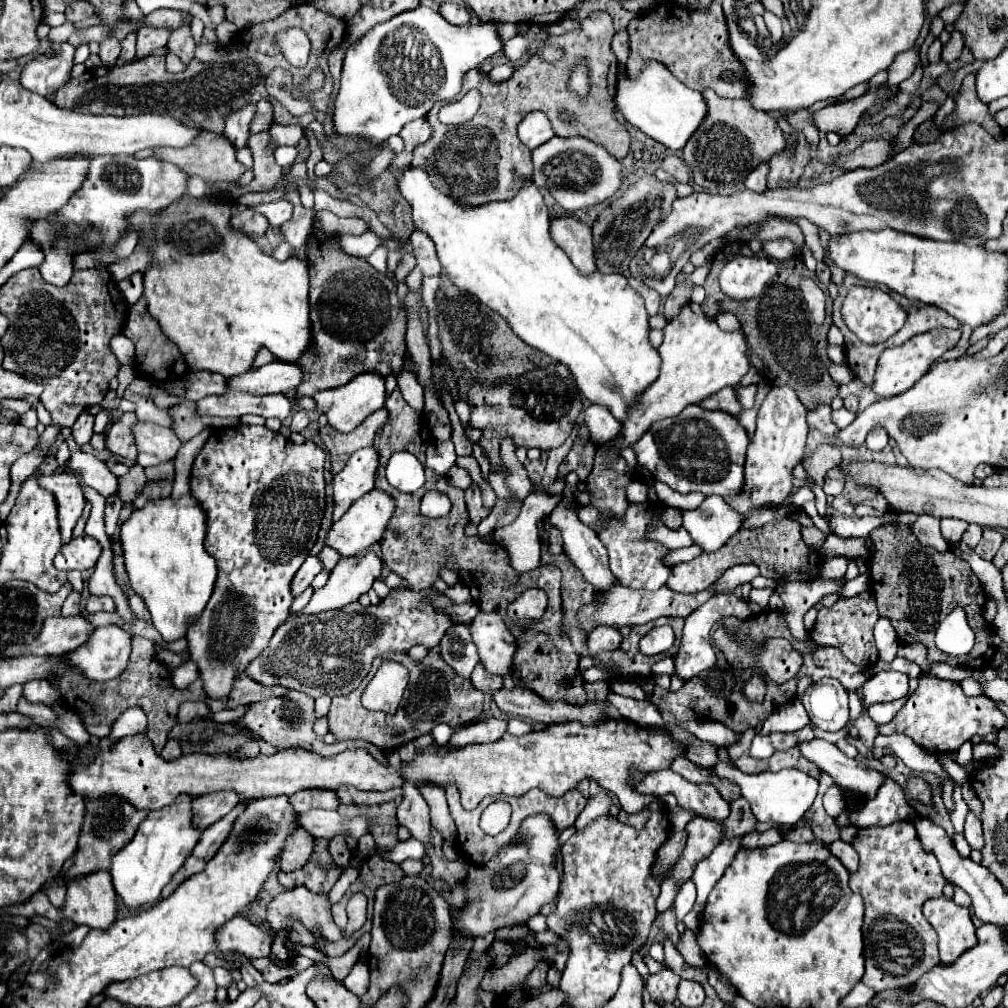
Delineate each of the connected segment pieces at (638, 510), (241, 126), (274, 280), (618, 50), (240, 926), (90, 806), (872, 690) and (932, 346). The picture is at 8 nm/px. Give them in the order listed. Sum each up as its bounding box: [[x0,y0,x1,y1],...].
[[579,501,682,590],[223,104,257,148],[131,196,313,378],[613,30,629,64],[215,914,271,958],[65,796,147,884],[861,672,909,710],[871,328,961,398]]

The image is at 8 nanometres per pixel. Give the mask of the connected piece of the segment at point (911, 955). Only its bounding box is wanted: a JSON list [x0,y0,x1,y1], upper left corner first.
[849,822,947,992]

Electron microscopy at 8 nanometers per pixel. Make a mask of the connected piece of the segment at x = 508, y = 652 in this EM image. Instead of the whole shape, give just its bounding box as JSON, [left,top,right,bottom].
[470,611,515,688]

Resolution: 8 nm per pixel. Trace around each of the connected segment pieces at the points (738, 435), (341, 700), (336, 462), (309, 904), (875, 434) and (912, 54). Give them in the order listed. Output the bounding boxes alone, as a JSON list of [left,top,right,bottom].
[[633,404,749,494],[327,648,483,752],[319,410,387,474],[265,886,333,942],[865,428,889,452],[887,46,919,88]]

